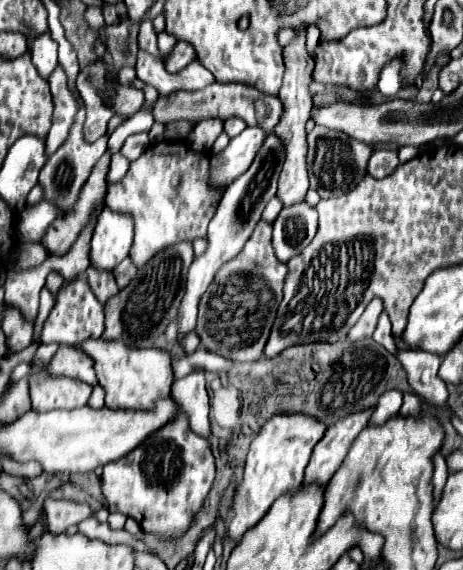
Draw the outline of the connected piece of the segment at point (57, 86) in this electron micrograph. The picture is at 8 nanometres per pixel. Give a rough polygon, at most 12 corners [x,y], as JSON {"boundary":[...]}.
{"boundary":[[60,64],[48,78],[54,122],[46,136],[46,158],[66,142],[80,104]]}

